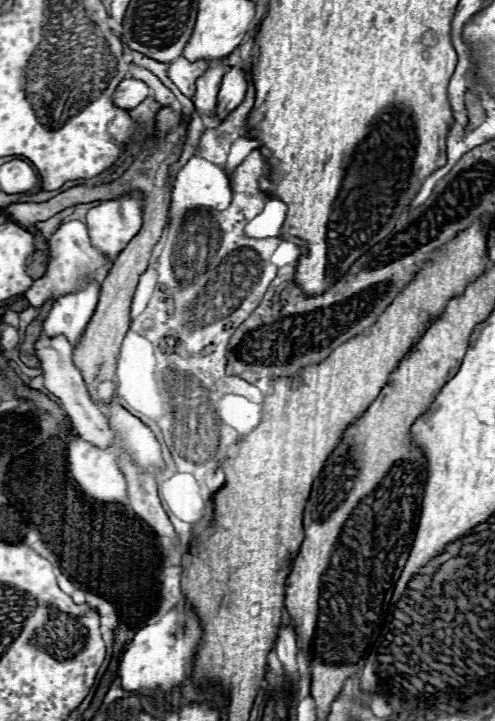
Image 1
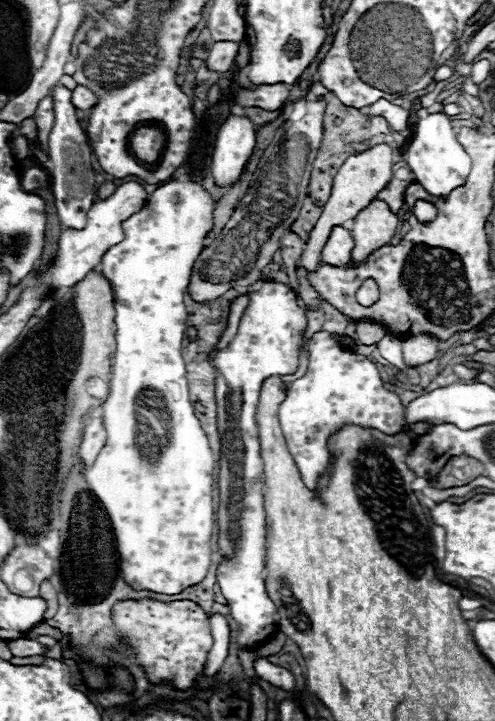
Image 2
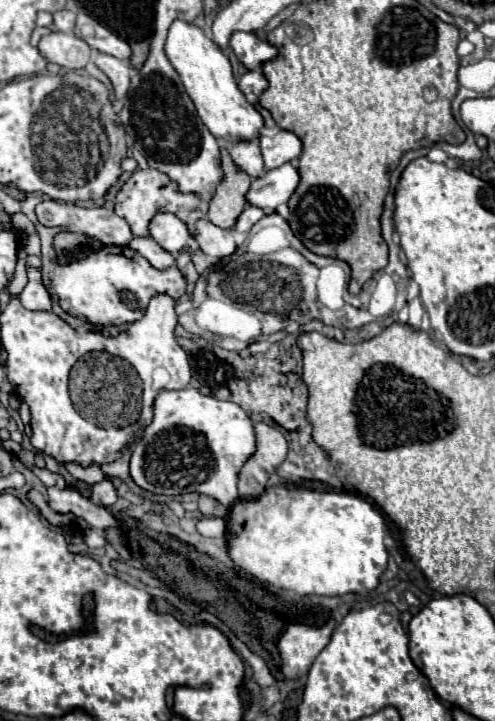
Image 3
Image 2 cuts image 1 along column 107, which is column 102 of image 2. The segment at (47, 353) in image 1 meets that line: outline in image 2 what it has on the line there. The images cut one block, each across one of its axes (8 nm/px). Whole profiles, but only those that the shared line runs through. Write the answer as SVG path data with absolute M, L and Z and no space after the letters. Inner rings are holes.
M96 414L90 418L90 422L84 428L84 438L82 438L80 452L78 452L80 460L86 466L90 466L96 460L98 452L104 448L104 444L106 444L106 428L104 428L102 416Z

